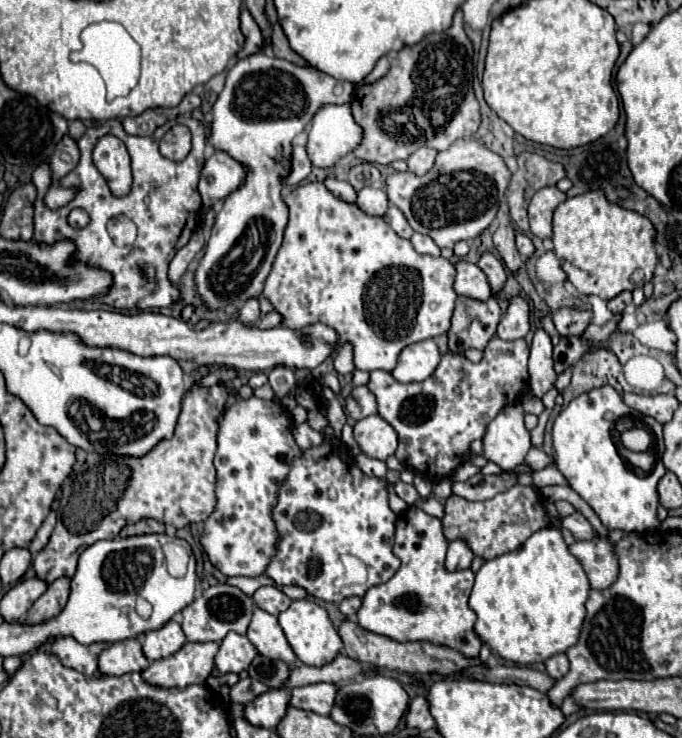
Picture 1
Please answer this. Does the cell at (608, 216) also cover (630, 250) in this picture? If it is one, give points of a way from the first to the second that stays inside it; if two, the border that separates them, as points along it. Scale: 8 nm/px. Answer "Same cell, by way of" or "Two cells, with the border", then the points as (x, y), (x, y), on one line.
Same cell, by way of (616, 234)

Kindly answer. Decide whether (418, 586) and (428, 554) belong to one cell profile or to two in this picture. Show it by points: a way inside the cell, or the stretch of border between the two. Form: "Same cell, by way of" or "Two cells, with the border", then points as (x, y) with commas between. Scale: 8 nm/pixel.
Same cell, by way of (423, 571)

